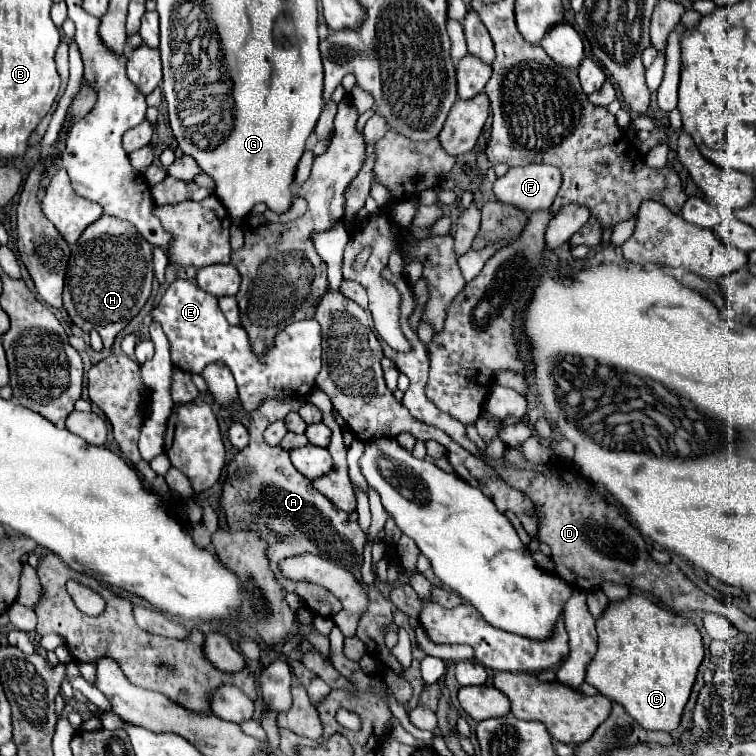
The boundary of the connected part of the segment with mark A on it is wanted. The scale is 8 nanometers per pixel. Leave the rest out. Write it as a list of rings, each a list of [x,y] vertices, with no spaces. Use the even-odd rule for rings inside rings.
[[[264,398],[256,412],[232,408],[232,420],[242,422],[250,432],[250,442],[240,450],[228,466],[228,478],[220,496],[230,530],[250,530],[268,544],[270,566],[292,556],[292,552],[314,552],[330,562],[350,570],[361,580],[362,550],[366,534],[358,522],[350,522],[348,514],[332,506],[328,498],[318,494],[310,480],[302,476],[290,462],[290,456],[280,446],[268,446],[262,438],[268,424],[282,420],[288,412],[298,412],[302,398]],[[282,536],[282,538],[276,538]]]

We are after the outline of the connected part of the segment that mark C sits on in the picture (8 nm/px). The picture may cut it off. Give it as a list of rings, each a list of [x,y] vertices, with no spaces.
[[[632,594],[624,602],[610,604],[602,614],[602,618],[596,620],[596,630],[598,630],[598,652],[588,666],[586,682],[592,684],[600,694],[622,704],[624,710],[644,730],[662,730],[662,732],[678,730],[684,706],[696,680],[698,666],[704,658],[704,646],[698,628],[688,618],[678,616],[666,610],[664,606],[658,606],[644,596]]]

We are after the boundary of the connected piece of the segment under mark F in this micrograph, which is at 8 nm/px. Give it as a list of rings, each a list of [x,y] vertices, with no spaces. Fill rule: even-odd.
[[[528,164],[510,168],[494,182],[494,194],[500,202],[518,206],[526,212],[552,206],[562,184],[562,174],[556,166]]]

